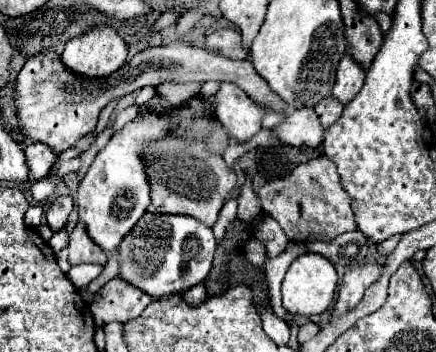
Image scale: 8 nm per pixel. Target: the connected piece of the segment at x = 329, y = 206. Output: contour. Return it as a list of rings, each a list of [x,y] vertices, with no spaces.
[[[313,158],[305,164],[299,164],[287,178],[269,180],[259,188],[259,200],[263,210],[273,216],[289,240],[293,242],[315,242],[329,240],[343,232],[357,230],[351,198],[339,184],[337,166],[325,158]]]

